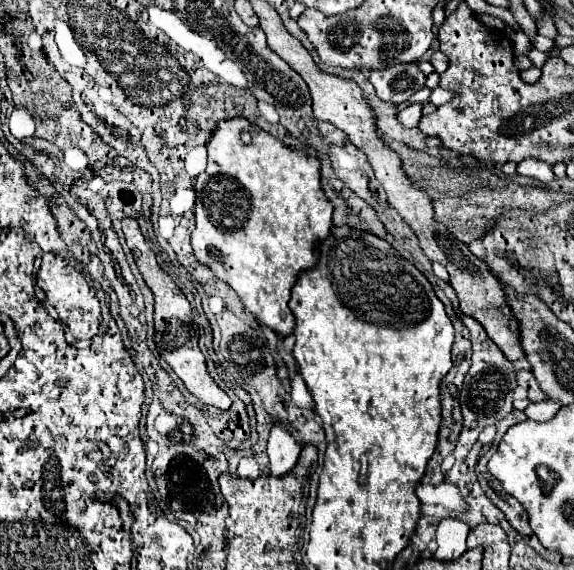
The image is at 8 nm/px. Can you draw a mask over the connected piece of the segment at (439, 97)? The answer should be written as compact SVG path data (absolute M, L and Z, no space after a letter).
M437 86L437 88L433 90L433 94L431 94L429 102L431 102L431 104L435 104L435 106L441 106L441 104L445 104L447 100L451 100L453 96L455 96L455 92L451 92L451 90L445 90L445 88Z

